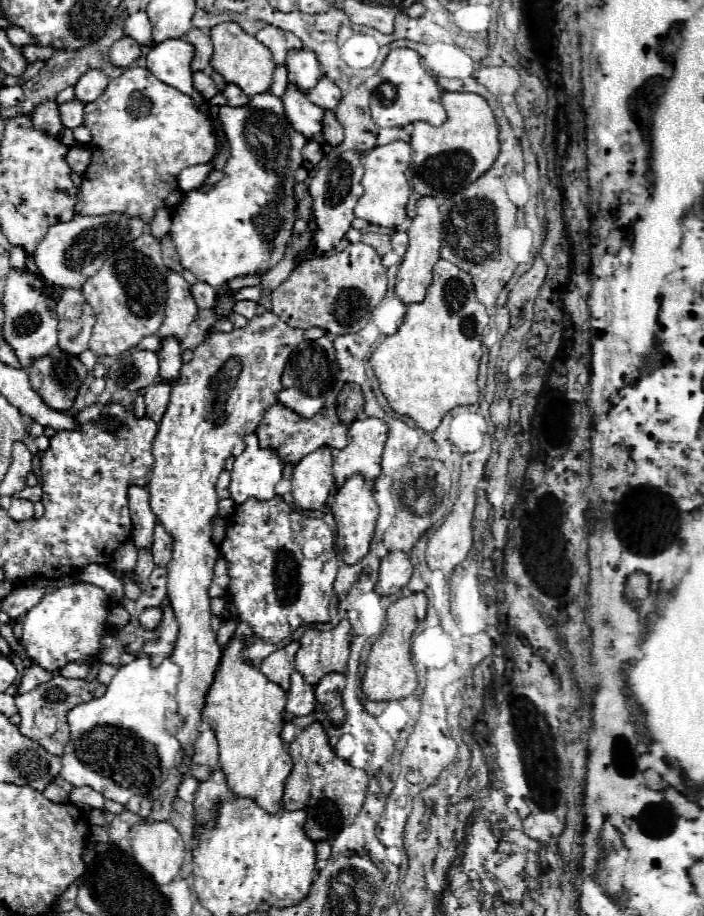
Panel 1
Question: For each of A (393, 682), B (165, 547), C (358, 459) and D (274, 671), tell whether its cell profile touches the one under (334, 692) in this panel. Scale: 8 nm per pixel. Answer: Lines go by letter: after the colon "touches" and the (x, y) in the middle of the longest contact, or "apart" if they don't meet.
A: apart
B: apart
C: apart
D: apart

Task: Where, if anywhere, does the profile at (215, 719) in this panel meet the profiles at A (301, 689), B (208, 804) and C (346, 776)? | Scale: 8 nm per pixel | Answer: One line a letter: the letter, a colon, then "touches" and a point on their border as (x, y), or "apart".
A: touches (285, 704)
B: touches (226, 779)
C: touches (288, 774)

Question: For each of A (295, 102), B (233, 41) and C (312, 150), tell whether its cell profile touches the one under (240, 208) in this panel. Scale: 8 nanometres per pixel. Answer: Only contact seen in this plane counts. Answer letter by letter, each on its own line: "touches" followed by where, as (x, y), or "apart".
A: touches (289, 121)
B: touches (259, 93)
C: touches (301, 150)

